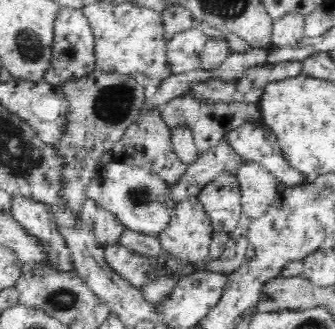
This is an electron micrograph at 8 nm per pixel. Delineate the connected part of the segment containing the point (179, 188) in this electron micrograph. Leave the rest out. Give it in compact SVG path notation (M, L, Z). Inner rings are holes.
M215 146L198 154L192 167L188 168L185 178L172 186L174 200L198 197L200 192L217 177L232 176L244 161L234 154L230 147Z

